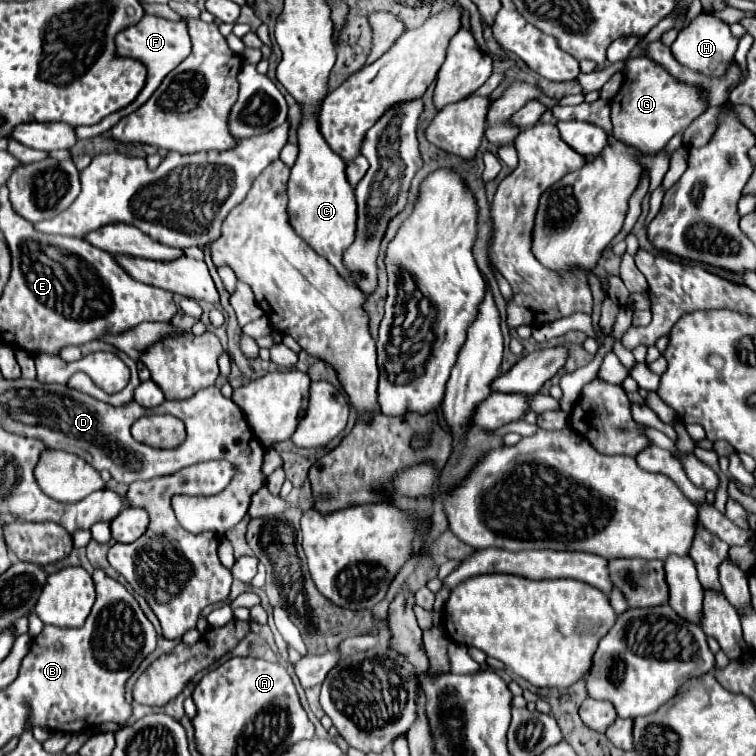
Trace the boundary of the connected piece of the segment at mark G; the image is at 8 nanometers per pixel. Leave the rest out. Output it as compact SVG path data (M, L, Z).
M640 55L634 59L624 61L624 81L618 89L618 93L612 97L610 101L610 109L612 109L612 127L614 127L614 135L636 147L640 153L658 153L674 135L682 133L696 117L700 117L708 107L706 107L706 95L702 95L702 91L698 91L698 87L686 87L686 83L682 83L680 79L674 79L664 67L656 67L658 63L654 59L650 59L648 55Z

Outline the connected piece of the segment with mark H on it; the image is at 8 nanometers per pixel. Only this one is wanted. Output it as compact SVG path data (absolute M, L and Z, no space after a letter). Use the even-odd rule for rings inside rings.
M702 9L702 13L698 17L694 17L688 25L684 25L678 33L678 39L670 45L674 57L682 65L686 65L694 71L706 73L710 77L724 75L726 67L734 61L736 47L738 47L738 37L732 35L730 27L720 17L714 17L712 11L706 11L706 9Z

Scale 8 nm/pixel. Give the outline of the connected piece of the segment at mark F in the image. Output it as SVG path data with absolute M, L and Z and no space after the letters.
M144 15L136 25L130 25L126 31L118 33L116 41L118 41L118 43L116 43L118 55L134 57L134 59L138 59L138 61L142 61L142 63L146 65L146 69L148 69L146 85L144 85L144 89L140 91L138 99L134 99L134 103L130 103L130 107L124 107L122 111L116 111L114 115L108 115L106 119L102 119L102 121L96 123L96 125L90 125L90 127L76 127L78 139L90 139L90 137L96 137L96 135L100 135L100 133L106 133L106 131L110 131L110 127L114 127L122 117L126 117L126 115L134 113L136 109L140 109L140 107L150 99L150 95L158 89L158 85L162 83L162 79L190 55L190 37L188 37L186 23L168 21L168 19L162 19L162 17L156 17L156 15Z

